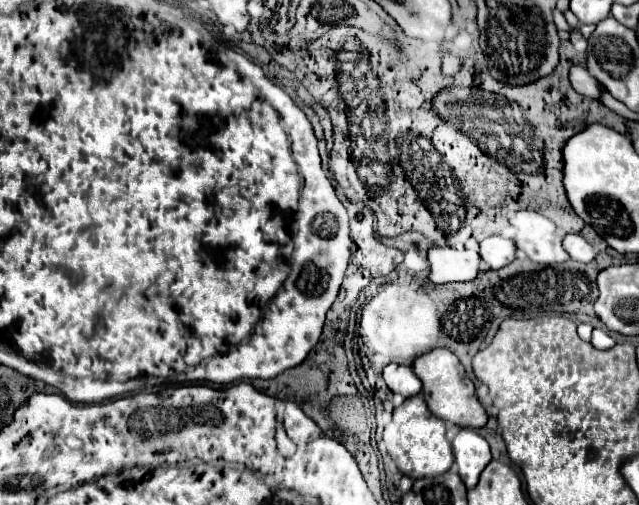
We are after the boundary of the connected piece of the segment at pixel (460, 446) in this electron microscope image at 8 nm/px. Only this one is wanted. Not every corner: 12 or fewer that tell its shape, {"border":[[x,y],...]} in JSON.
{"border":[[473,429],[453,439],[457,473],[473,489],[491,461],[489,443]]}

